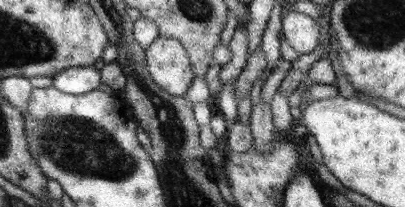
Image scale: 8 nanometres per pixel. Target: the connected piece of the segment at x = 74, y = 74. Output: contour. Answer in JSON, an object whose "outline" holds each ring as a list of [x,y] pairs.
{"outline":[[[70,67],[53,77],[53,86],[57,90],[72,95],[84,95],[97,91],[101,83],[100,71],[93,67]]]}

